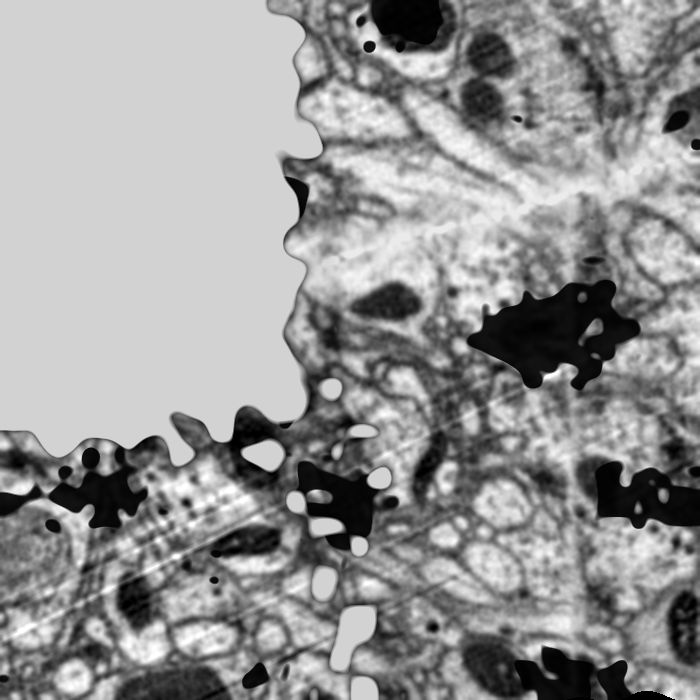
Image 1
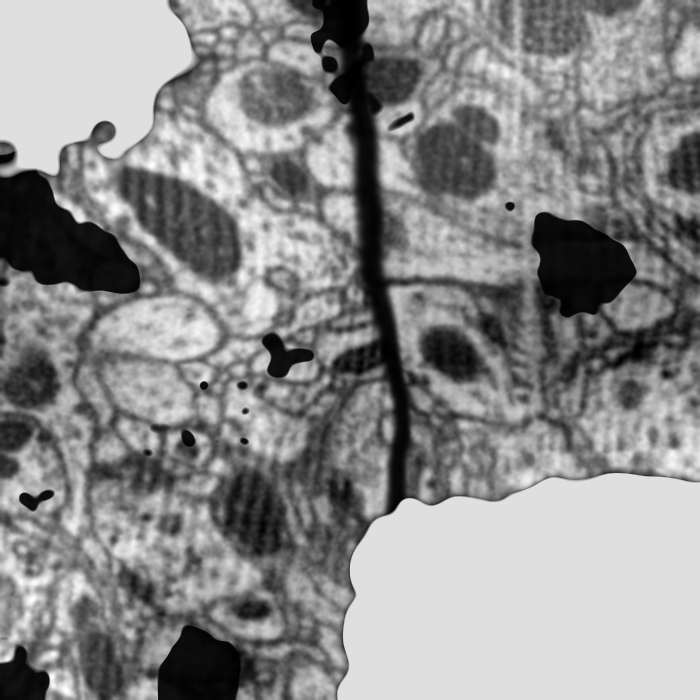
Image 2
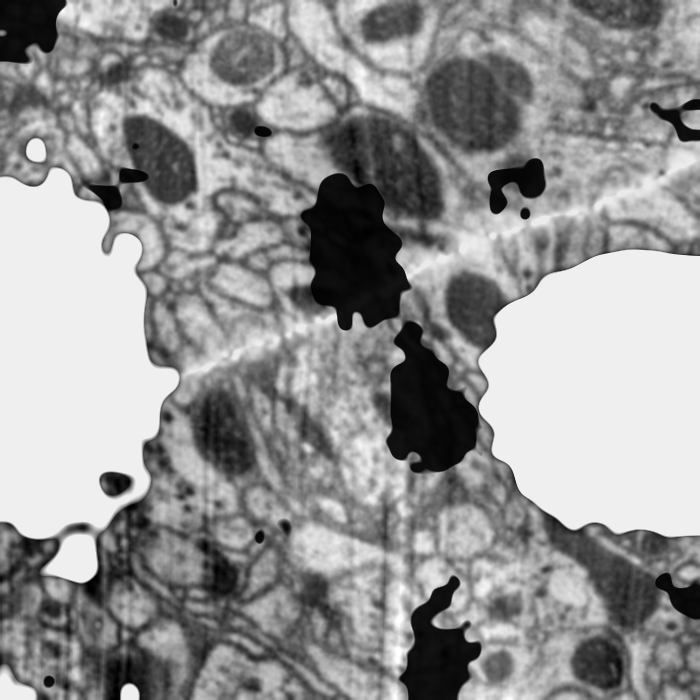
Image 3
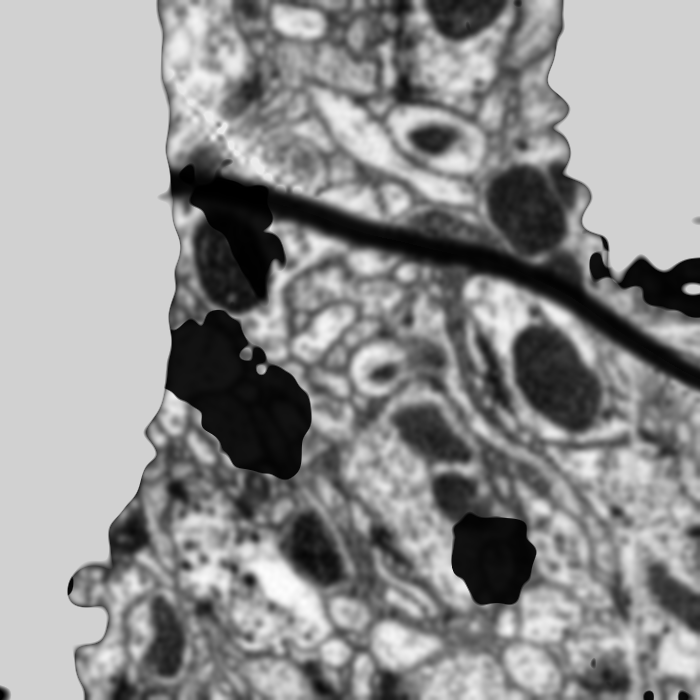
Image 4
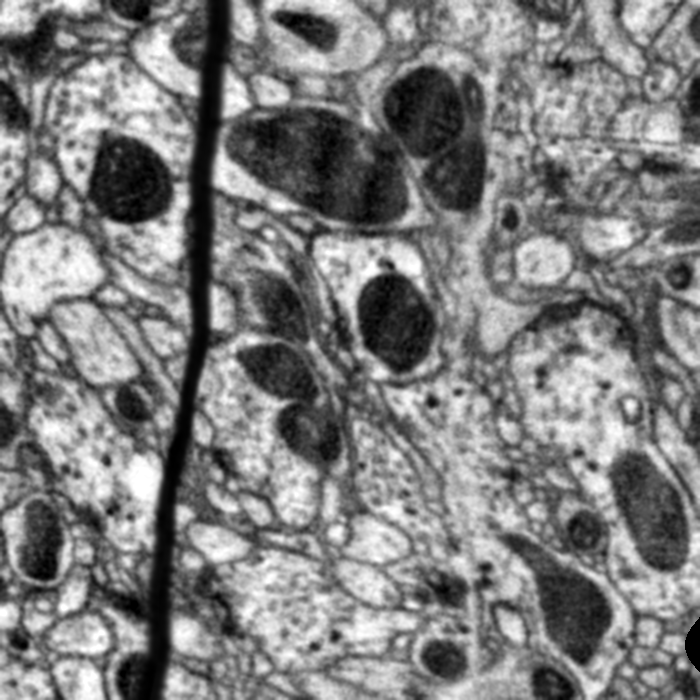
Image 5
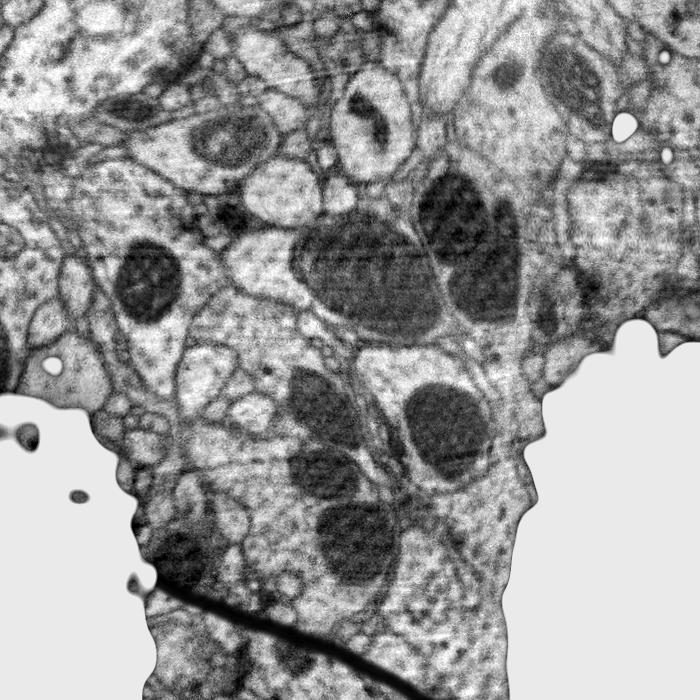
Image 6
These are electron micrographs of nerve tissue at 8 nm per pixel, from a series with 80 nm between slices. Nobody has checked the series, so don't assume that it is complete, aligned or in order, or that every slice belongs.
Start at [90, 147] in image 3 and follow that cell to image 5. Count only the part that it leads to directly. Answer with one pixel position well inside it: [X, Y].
[42, 179]

